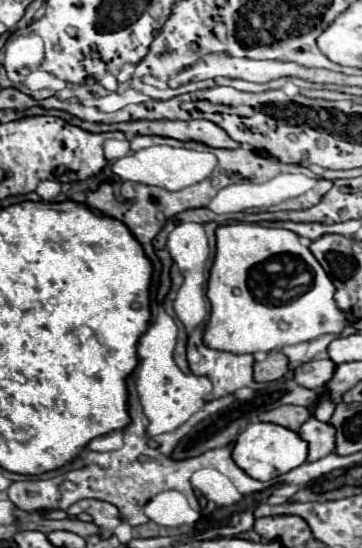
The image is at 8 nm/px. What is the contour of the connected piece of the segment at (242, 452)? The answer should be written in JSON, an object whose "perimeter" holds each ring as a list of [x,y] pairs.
{"perimeter":[[[251,422],[247,428],[235,438],[231,448],[231,458],[235,464],[255,480],[273,480],[297,466],[301,466],[307,458],[307,442],[303,442],[295,432],[275,426],[269,422]]]}

